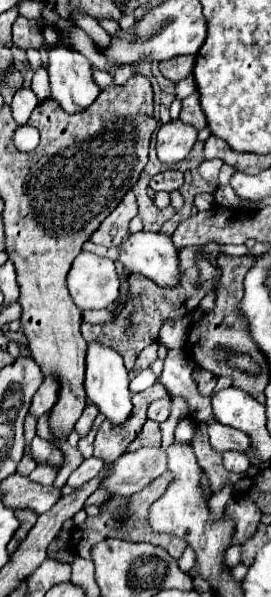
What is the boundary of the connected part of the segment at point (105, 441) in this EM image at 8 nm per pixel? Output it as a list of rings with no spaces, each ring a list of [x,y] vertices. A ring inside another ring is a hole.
[[[159,381],[153,387],[133,395],[133,413],[127,423],[123,423],[121,427],[111,427],[109,421],[103,421],[95,437],[95,457],[103,459],[105,463],[121,457],[125,453],[125,447],[135,439],[135,435],[147,421],[147,407],[155,399],[169,399],[165,385],[161,385]]]

